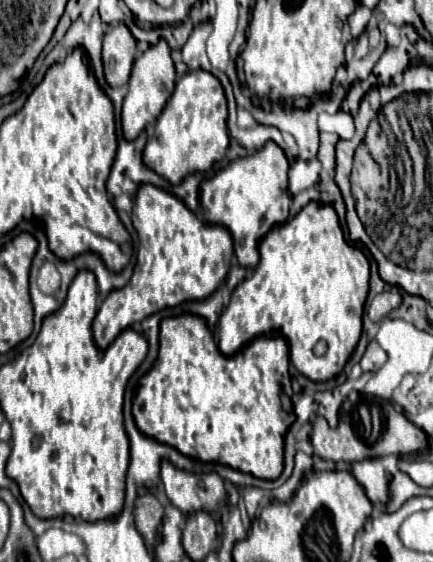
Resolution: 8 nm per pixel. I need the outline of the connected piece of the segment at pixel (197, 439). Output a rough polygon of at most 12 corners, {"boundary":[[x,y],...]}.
{"boundary":[[184,313],[132,403],[188,457],[276,479],[288,343]]}

